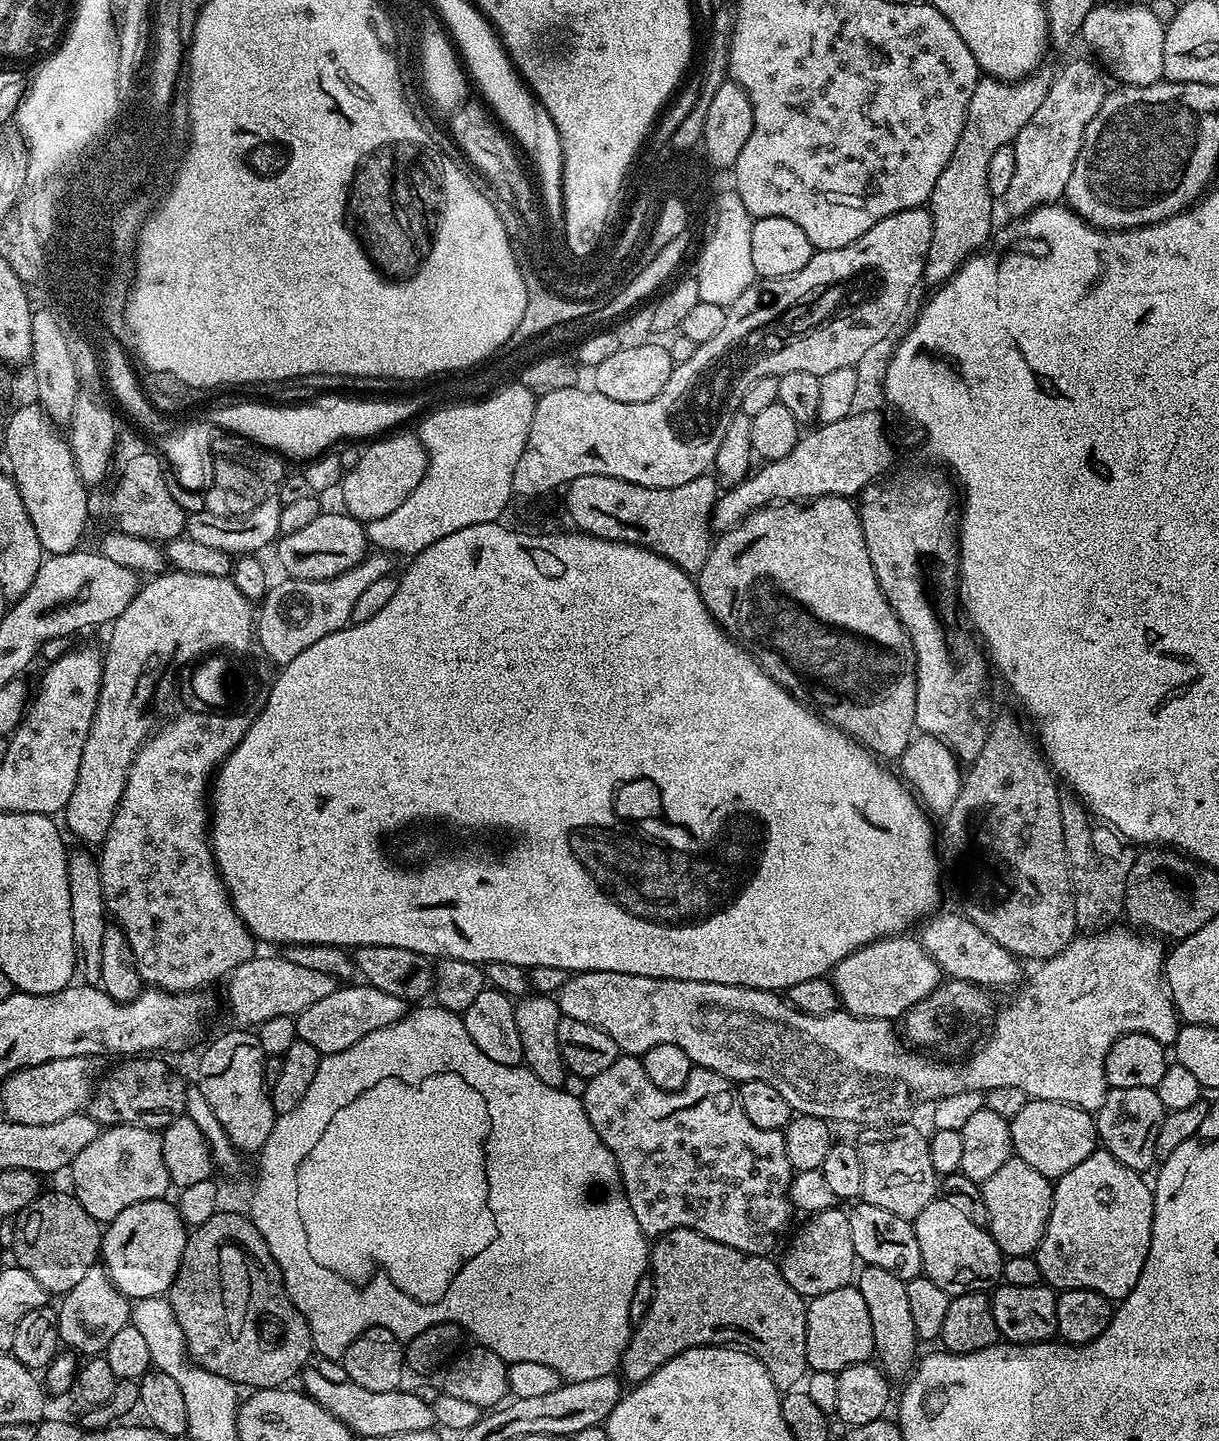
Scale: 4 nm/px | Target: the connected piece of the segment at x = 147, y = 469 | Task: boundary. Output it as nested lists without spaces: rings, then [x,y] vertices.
[[[145,450],[140,454],[127,457],[124,469],[120,472],[120,481],[116,489],[110,492],[110,520],[119,531],[143,540],[167,542],[175,536],[185,535],[186,514],[178,502],[174,502],[174,494],[170,494],[170,486],[166,486],[166,464],[157,453]]]

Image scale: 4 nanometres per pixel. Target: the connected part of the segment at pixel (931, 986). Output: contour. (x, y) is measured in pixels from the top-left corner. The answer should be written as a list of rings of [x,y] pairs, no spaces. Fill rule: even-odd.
[[[897,934],[862,946],[838,962],[830,973],[832,985],[840,995],[843,1011],[851,1016],[895,1021],[918,1002],[922,1002],[942,983],[938,962],[920,945],[919,939]]]

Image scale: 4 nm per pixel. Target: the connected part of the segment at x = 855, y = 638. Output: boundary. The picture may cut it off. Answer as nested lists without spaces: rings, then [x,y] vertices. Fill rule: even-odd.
[[[817,496],[807,502],[777,502],[769,504],[767,508],[759,508],[757,512],[751,512],[742,523],[721,531],[715,537],[710,554],[706,558],[706,566],[702,566],[695,581],[702,602],[713,620],[757,660],[766,675],[774,678],[774,682],[782,685],[797,700],[815,710],[826,723],[833,724],[849,738],[868,749],[873,756],[884,762],[899,761],[916,728],[916,655],[908,631],[902,626],[878,586],[878,578],[874,574],[874,566],[866,550],[860,514],[857,505],[849,497]]]

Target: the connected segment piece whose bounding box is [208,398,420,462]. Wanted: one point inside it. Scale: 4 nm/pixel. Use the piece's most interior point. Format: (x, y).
(310, 430)

